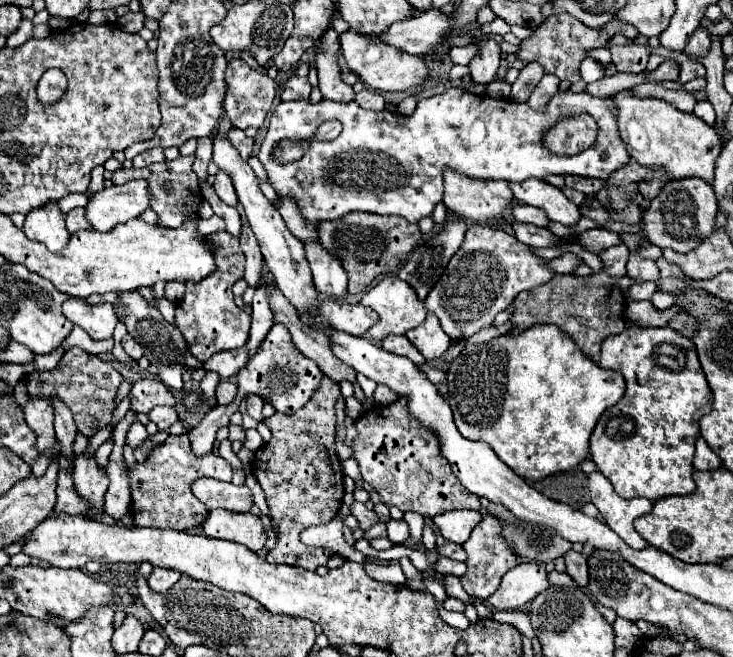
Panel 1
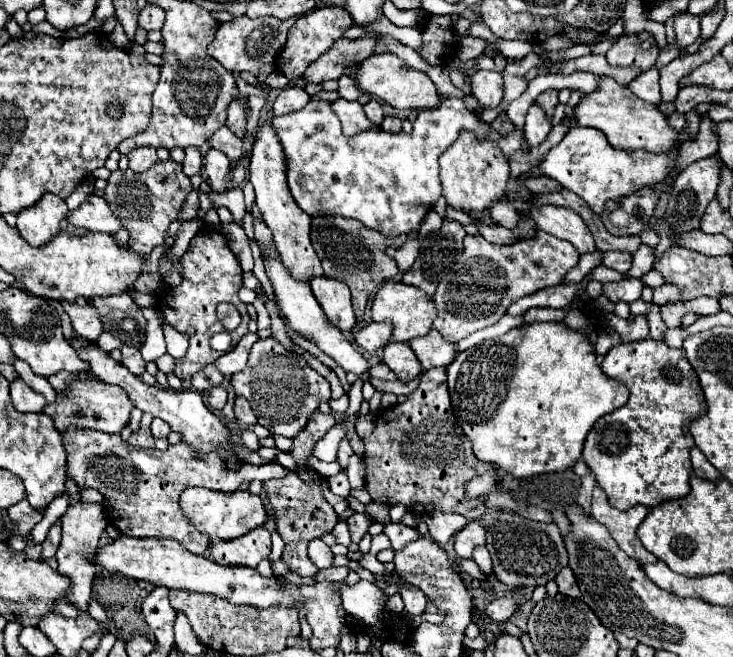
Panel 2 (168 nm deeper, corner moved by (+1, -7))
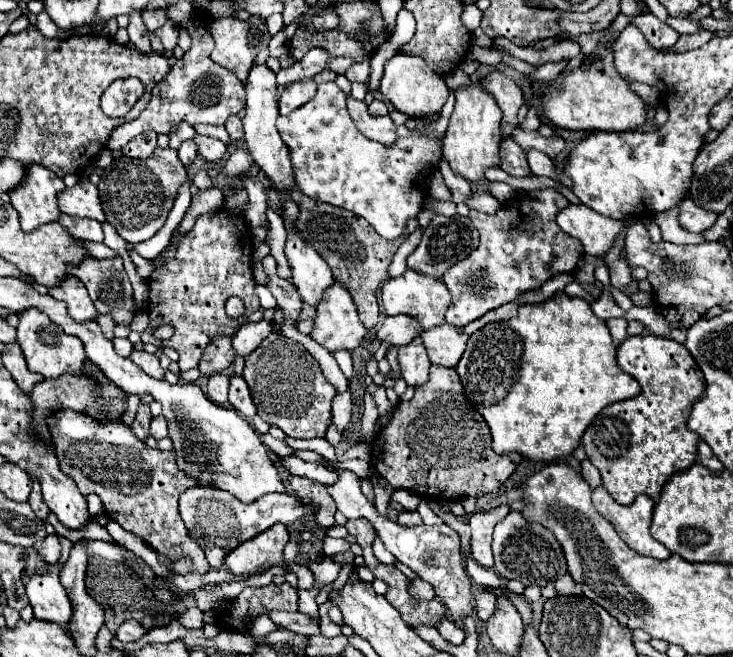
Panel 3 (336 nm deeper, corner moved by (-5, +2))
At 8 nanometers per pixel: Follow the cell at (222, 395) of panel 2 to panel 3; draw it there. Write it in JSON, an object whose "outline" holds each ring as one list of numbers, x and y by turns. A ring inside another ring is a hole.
{"outline":[[216,373,208,379,208,399,212,399,214,403,222,405,228,401,228,387,230,387,230,379,222,373]]}

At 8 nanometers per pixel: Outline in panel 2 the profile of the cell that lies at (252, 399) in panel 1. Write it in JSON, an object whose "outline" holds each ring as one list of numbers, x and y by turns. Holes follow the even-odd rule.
{"outline":[[236,396,236,400,234,400,234,416,236,416,236,420,238,420,240,424,244,424,244,426,256,424,256,416,254,416,248,400,244,400,242,396]]}

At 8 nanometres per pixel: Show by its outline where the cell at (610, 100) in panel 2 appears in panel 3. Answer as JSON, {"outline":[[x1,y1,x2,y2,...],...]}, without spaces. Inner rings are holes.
{"outline":[[600,45,594,53,594,61,580,65,568,75,560,75,552,85,546,85,542,107,544,117,560,129,572,131,630,131,648,123,648,105,638,97,626,79,622,79,614,67,612,49]]}

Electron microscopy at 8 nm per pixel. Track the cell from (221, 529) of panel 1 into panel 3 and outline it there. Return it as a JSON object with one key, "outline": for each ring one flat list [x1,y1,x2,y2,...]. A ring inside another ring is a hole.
{"outline":[[276,523,264,533,238,545,238,549,232,549,224,557,224,563,232,573,254,573,260,565,284,565,282,549,288,539,286,525]]}

